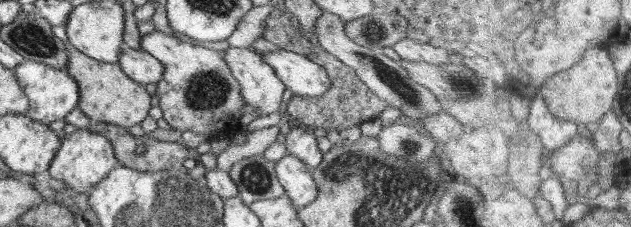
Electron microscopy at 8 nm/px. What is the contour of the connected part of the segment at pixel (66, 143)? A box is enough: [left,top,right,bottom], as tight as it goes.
[48,129,119,195]

